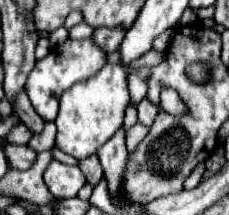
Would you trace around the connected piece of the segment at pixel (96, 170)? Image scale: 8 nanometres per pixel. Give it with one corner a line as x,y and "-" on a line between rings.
96,154
90,156
90,158
86,158
86,160
82,160
80,162
80,170
84,172
84,176
86,176
86,180
88,180
90,186
96,186
102,180
102,166
100,166

